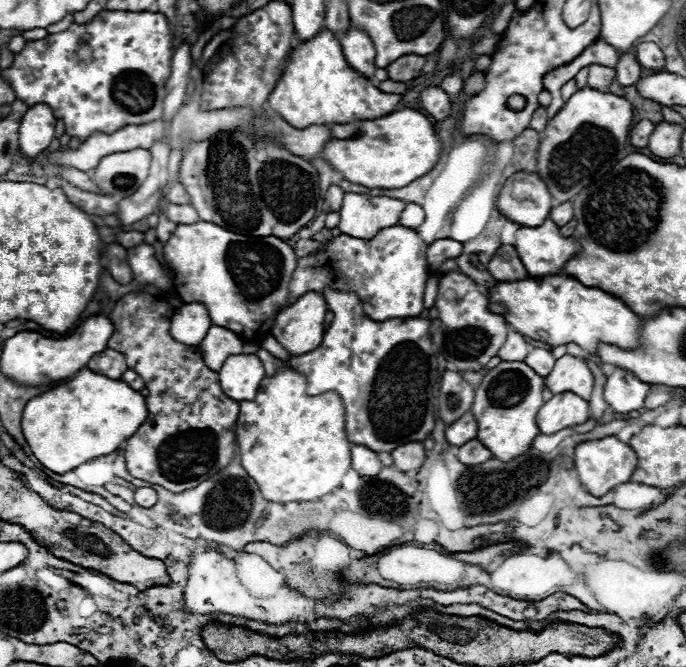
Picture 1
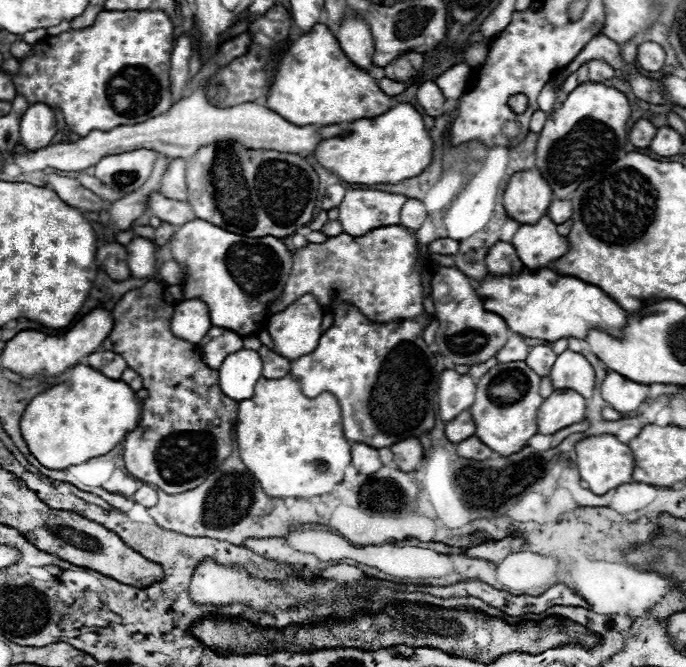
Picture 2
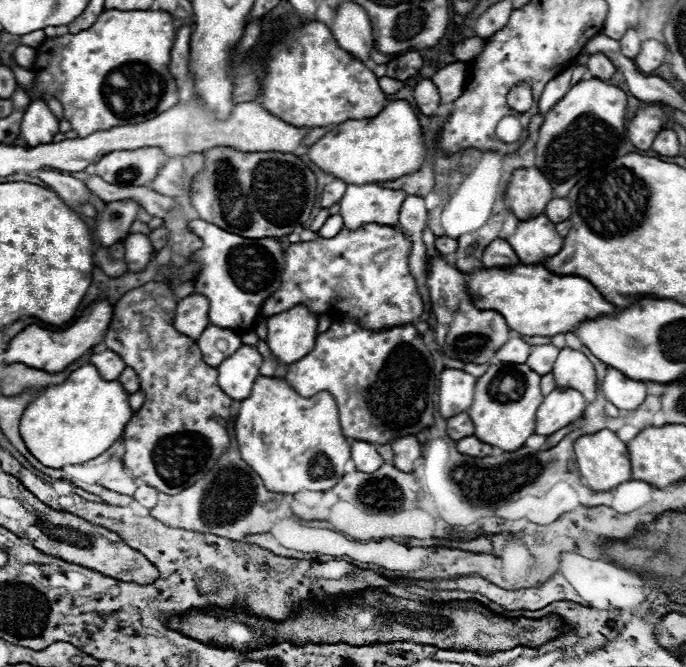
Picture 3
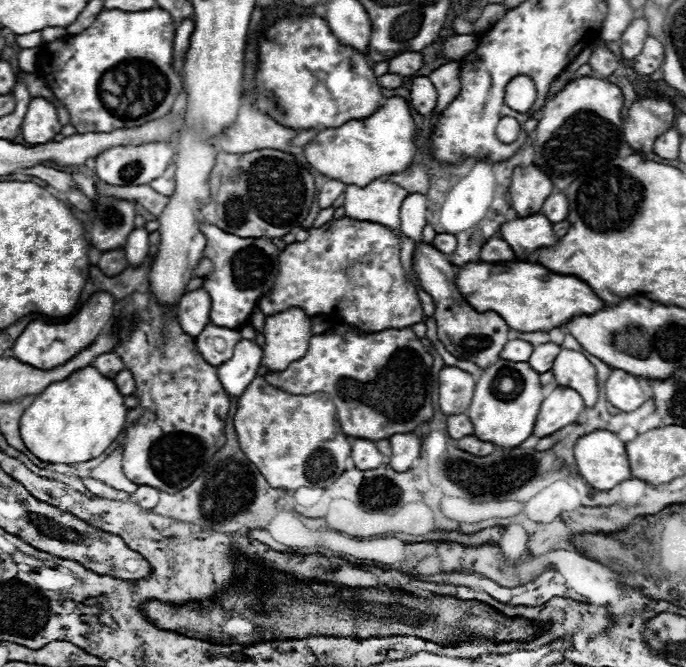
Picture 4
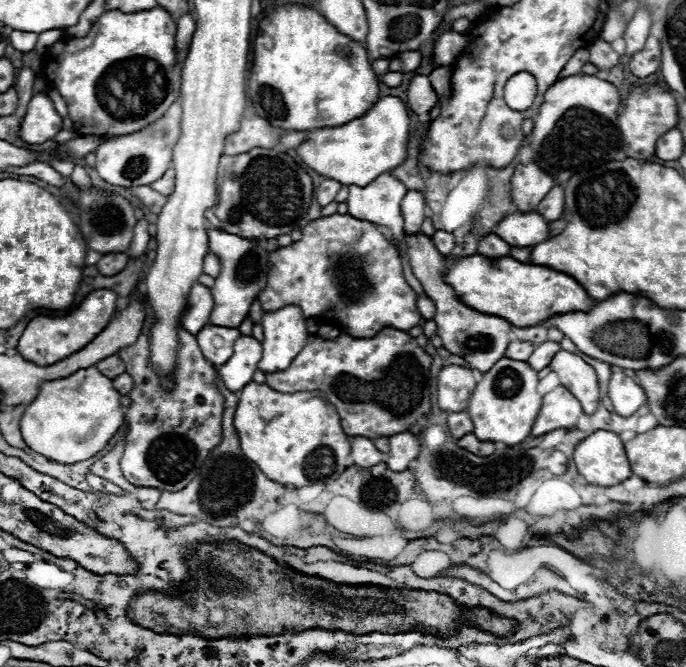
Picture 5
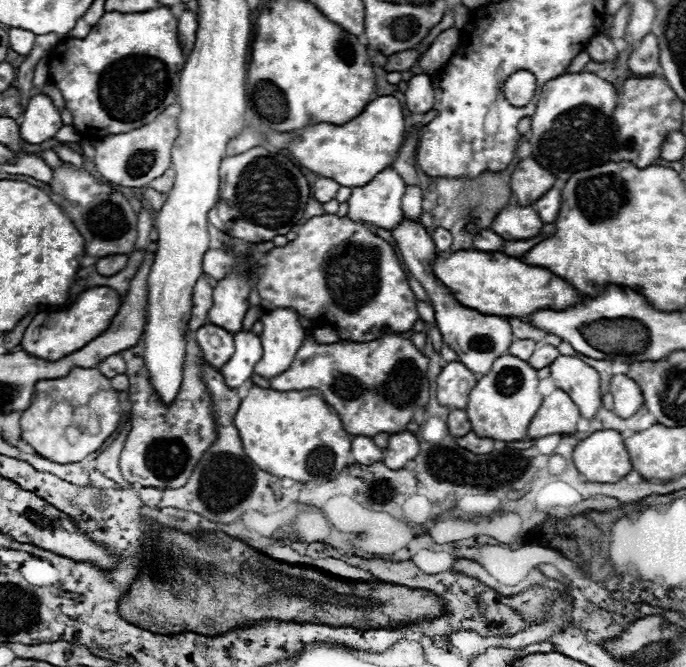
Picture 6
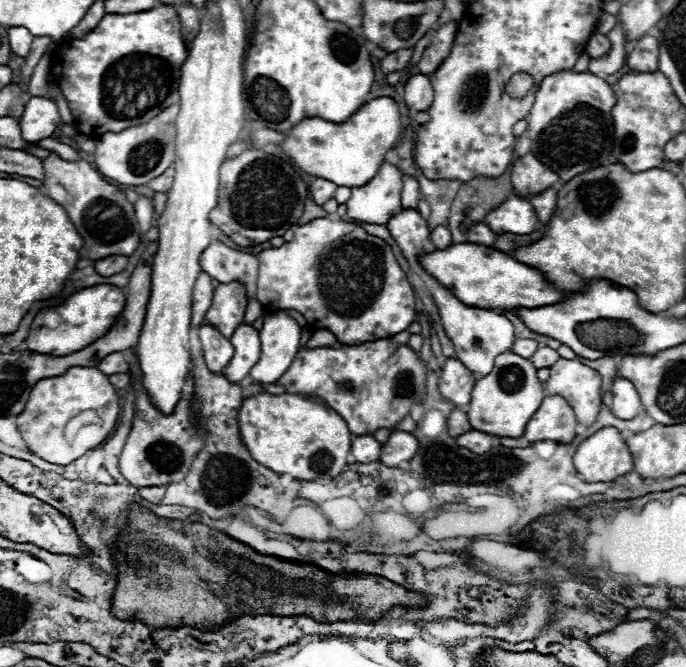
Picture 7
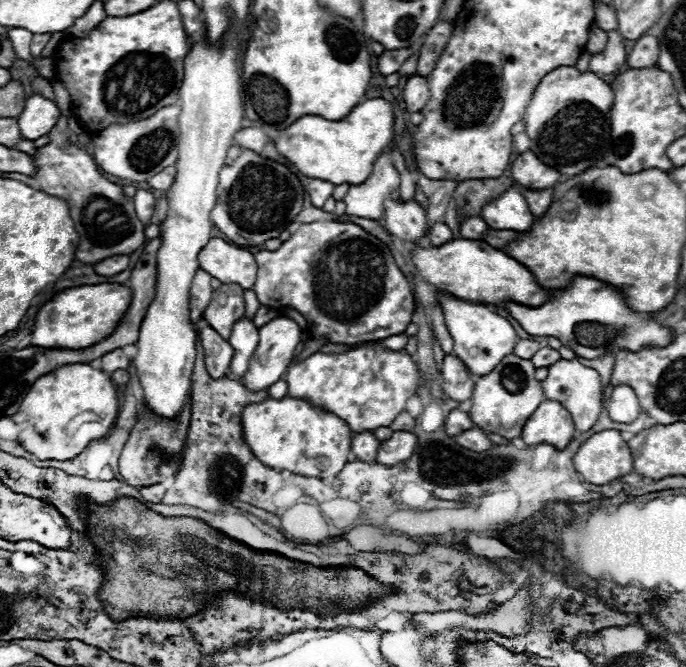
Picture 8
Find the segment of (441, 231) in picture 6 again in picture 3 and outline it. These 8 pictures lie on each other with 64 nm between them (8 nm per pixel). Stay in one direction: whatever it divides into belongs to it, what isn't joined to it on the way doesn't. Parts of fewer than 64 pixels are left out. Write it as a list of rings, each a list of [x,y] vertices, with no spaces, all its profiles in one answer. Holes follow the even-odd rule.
[[[438,236],[436,238],[436,250],[440,254],[452,254],[452,252],[456,252],[456,248],[458,248],[458,244],[456,244],[454,238],[448,238],[448,236]]]

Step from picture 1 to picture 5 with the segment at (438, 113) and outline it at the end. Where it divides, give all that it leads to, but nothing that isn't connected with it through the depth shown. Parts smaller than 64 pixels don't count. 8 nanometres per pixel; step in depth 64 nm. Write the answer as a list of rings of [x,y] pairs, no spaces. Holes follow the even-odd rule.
[[[414,76],[408,88],[408,108],[416,114],[428,114],[438,102],[438,94],[430,86],[428,76]]]

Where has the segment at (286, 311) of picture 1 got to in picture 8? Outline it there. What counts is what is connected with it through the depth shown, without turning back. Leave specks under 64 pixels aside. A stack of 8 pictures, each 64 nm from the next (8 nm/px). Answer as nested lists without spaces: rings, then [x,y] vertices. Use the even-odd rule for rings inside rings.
[[[278,316],[270,322],[266,322],[260,328],[260,344],[258,344],[256,352],[252,354],[252,358],[250,358],[250,366],[248,366],[246,374],[242,376],[244,386],[248,390],[256,392],[256,390],[266,390],[272,384],[276,384],[286,374],[286,368],[290,366],[290,362],[294,358],[294,348],[300,342],[300,334],[302,334],[302,330],[298,328],[298,324],[290,318],[286,318],[286,316]]]

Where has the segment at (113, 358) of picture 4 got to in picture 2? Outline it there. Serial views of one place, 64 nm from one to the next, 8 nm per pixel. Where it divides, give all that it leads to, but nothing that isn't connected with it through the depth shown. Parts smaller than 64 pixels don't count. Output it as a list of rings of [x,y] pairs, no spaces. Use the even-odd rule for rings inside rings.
[[[110,350],[94,352],[86,360],[88,360],[88,364],[92,368],[100,370],[104,376],[108,376],[112,380],[118,380],[122,376],[122,372],[128,368],[128,364],[124,362],[124,358],[120,354],[116,354],[116,352],[110,352]]]

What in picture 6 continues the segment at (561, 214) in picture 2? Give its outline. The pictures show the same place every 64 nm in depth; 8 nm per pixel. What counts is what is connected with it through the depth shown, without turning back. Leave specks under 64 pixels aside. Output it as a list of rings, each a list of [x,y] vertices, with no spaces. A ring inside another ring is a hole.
[[[552,188],[548,190],[542,198],[538,198],[534,204],[532,204],[538,212],[538,216],[542,218],[544,224],[548,222],[554,222],[556,216],[558,216],[558,208],[560,208],[560,190],[558,188]]]

